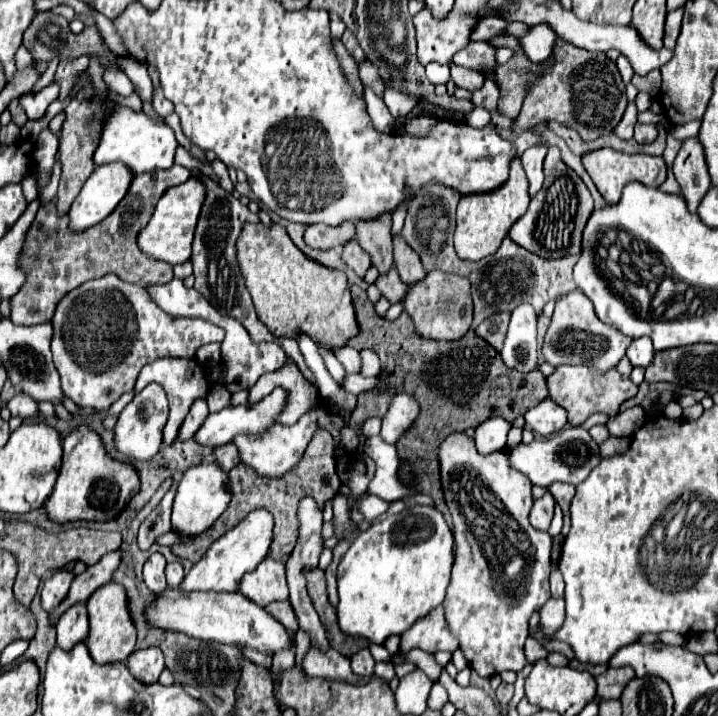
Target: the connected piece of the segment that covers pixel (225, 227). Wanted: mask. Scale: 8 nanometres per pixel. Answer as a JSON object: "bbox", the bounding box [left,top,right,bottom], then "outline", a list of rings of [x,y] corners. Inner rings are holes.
{"bbox":[191,176,318,386],"outline":[[[199,176],[199,178],[203,180],[203,184],[207,188],[207,198],[205,198],[203,208],[201,208],[201,216],[199,216],[199,224],[197,224],[197,232],[195,232],[195,240],[193,240],[193,256],[191,256],[193,276],[195,276],[195,286],[193,288],[197,292],[201,292],[207,298],[207,302],[213,308],[217,308],[221,314],[227,314],[227,316],[239,320],[255,342],[273,342],[273,340],[279,342],[285,353],[298,365],[305,378],[318,386],[296,340],[292,338],[273,338],[273,334],[269,334],[269,330],[265,330],[265,324],[259,322],[259,318],[255,314],[255,308],[253,308],[253,302],[251,302],[251,296],[249,296],[249,290],[245,286],[243,274],[239,270],[237,248],[235,248],[237,238],[239,238],[243,226],[247,222],[257,224],[259,216],[253,214],[247,206],[243,206],[233,194],[225,192],[221,186],[211,182],[207,176]],[[217,196],[221,196],[221,198],[217,198]]]}

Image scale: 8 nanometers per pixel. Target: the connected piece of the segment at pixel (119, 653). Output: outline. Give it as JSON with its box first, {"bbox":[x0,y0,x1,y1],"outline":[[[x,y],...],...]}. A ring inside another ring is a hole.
{"bbox":[85,582,135,664],"outline":[[[109,582],[101,590],[97,590],[87,600],[87,614],[89,614],[89,636],[85,640],[85,646],[91,654],[91,658],[97,664],[113,664],[113,662],[125,662],[129,654],[135,648],[135,626],[127,612],[127,596],[125,588],[119,584]]]}

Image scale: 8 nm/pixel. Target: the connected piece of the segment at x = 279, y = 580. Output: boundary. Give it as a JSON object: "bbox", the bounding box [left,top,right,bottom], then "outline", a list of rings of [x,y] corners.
{"bbox":[237,558,289,608],"outline":[[[265,558],[257,566],[257,570],[241,578],[241,586],[237,592],[253,600],[261,608],[273,600],[287,600],[289,590],[285,582],[285,564],[273,558]]]}

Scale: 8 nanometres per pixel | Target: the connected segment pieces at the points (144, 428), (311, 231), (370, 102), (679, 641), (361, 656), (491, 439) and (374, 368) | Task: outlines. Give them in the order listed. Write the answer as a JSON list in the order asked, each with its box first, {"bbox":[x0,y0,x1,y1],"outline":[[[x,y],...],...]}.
[{"bbox":[115,384,169,460],"outline":[[[157,384],[145,386],[121,412],[117,426],[115,426],[115,446],[117,452],[131,460],[149,460],[157,454],[161,442],[163,442],[163,428],[169,418],[169,406],[165,390]]]},{"bbox":[303,222,355,250],"outline":[[[345,222],[345,226],[339,226],[339,228],[313,224],[313,226],[307,226],[303,238],[305,238],[305,244],[315,250],[341,248],[347,242],[355,240],[355,226],[351,222]]]},{"bbox":[363,86,395,132],"outline":[[[363,86],[363,96],[365,96],[367,112],[369,112],[373,124],[377,124],[381,132],[391,132],[393,124],[395,124],[395,118],[389,114],[385,102],[371,88],[367,88],[367,86]]]},{"bbox":[658,631,687,647],"outline":[[[665,631],[661,634],[658,634],[659,639],[663,641],[665,644],[670,646],[679,646],[682,647],[686,644],[687,638],[680,634],[676,634],[674,632]]]},{"bbox":[351,650,375,676],"outline":[[[361,650],[357,652],[353,658],[351,658],[351,670],[353,674],[357,676],[373,676],[373,666],[375,666],[375,660],[373,656],[369,654],[369,650]]]},{"bbox":[475,418,511,456],"outline":[[[491,418],[489,422],[483,422],[475,430],[477,452],[483,454],[483,456],[487,456],[487,454],[493,454],[497,450],[503,450],[509,428],[511,428],[511,424],[503,422],[503,418]]]},{"bbox":[361,350,381,376],"outline":[[[361,350],[361,358],[363,358],[363,368],[361,368],[363,376],[377,376],[377,374],[381,374],[381,362],[371,350]]]}]

